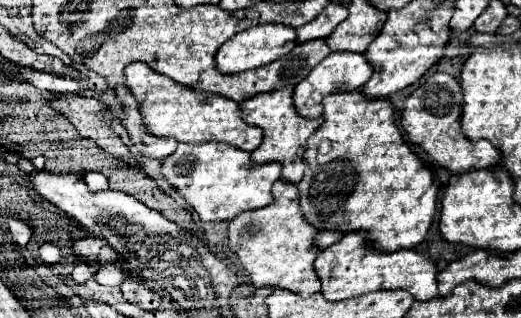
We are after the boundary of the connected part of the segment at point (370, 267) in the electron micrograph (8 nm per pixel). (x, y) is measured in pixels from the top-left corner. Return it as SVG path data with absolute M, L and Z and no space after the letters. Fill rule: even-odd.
M346 233L332 247L320 251L320 257L314 261L316 275L322 281L322 295L328 301L342 301L348 297L358 297L378 289L404 289L412 293L416 301L430 301L438 297L438 267L426 259L422 253L402 249L396 253L378 253L364 243L364 233Z

